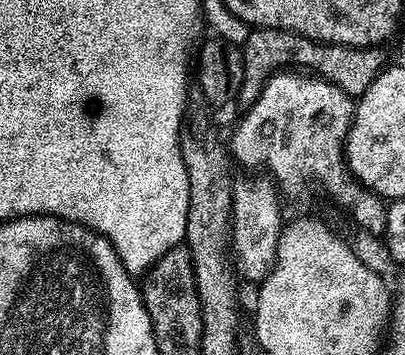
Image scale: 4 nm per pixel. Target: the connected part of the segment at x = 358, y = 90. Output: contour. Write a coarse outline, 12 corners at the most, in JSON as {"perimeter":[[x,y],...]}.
{"perimeter":[[272,26],[242,41],[247,108],[293,67],[359,96],[385,69],[379,45],[316,42]]}

